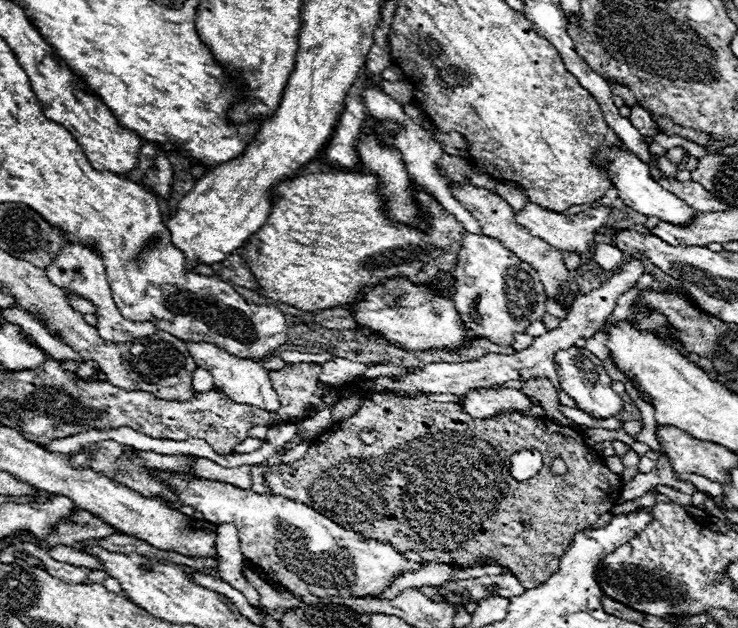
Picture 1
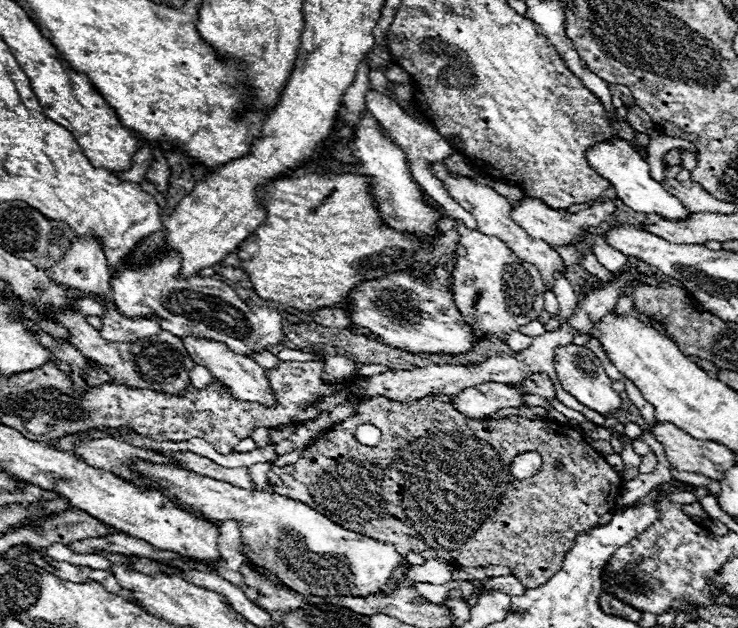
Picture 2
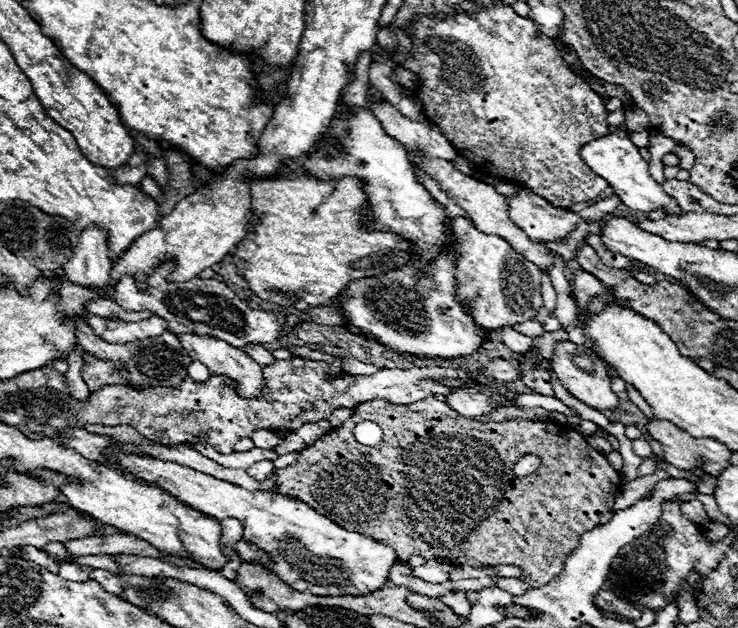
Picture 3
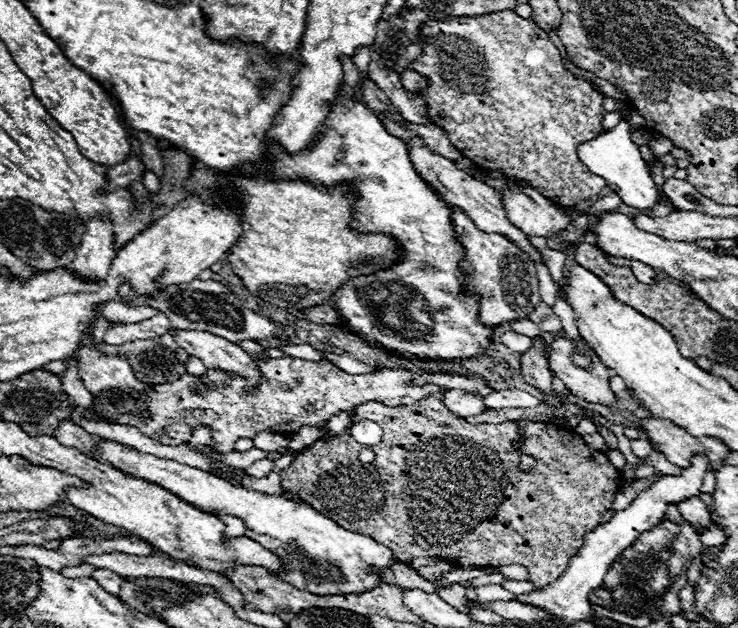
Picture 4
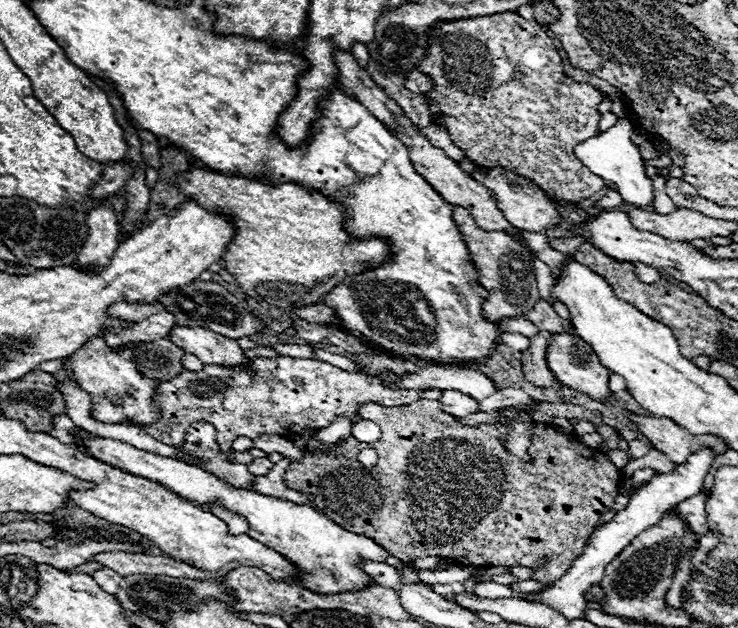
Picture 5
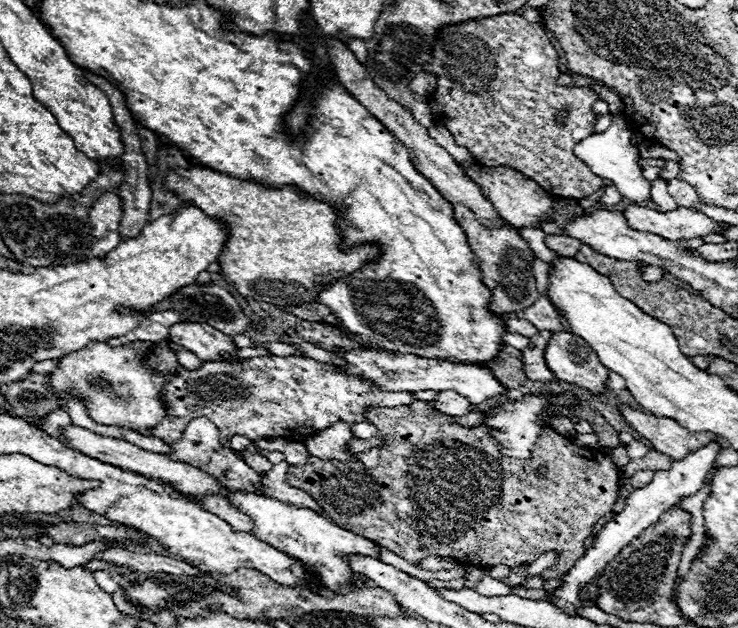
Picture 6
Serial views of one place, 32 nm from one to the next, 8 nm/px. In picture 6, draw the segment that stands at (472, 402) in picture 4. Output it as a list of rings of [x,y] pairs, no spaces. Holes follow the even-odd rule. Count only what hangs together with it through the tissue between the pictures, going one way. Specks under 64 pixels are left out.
[[[444,390],[434,402],[436,410],[448,416],[464,416],[474,408],[474,404],[470,404],[468,398],[462,398],[462,394],[456,394],[454,390]]]

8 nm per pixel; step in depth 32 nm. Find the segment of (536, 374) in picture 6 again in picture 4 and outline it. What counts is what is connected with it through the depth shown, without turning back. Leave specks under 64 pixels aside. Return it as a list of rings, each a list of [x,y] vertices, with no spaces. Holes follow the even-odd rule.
[[[542,336],[534,338],[532,348],[520,356],[520,368],[526,384],[538,388],[540,392],[552,392],[552,372],[542,354],[540,338]]]

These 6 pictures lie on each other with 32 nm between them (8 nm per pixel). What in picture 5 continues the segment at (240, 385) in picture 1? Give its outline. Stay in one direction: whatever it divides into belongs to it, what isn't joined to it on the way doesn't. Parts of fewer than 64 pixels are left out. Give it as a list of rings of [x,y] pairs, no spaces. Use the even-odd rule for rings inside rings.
[[[172,328],[170,338],[176,346],[194,354],[204,364],[220,364],[220,366],[242,368],[250,362],[250,358],[244,356],[242,348],[234,340],[228,340],[220,334],[214,334],[212,330]]]

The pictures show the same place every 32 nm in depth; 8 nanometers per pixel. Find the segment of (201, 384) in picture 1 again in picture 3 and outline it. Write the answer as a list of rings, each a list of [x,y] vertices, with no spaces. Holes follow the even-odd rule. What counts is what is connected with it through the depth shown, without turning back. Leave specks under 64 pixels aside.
[[[194,360],[190,364],[190,368],[188,368],[188,376],[194,378],[196,382],[206,382],[206,378],[210,378],[210,372],[208,372],[208,368],[204,364],[200,364],[200,362]]]

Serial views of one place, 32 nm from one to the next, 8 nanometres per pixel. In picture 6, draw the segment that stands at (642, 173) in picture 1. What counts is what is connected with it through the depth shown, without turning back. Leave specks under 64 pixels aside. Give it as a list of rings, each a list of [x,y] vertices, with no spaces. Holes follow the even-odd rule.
[[[618,118],[606,132],[580,140],[574,146],[574,154],[582,162],[586,162],[586,166],[590,166],[590,170],[598,174],[604,182],[612,182],[626,200],[630,200],[632,204],[646,204],[650,200],[650,182],[642,176],[642,166],[638,164],[640,154],[630,144],[630,138],[632,126],[624,118]]]

